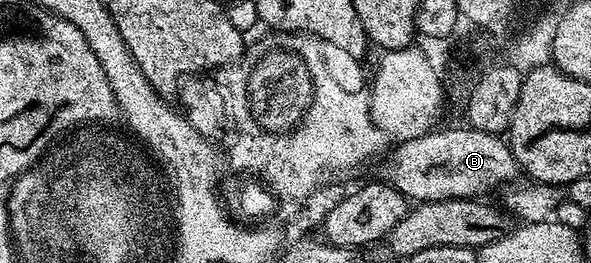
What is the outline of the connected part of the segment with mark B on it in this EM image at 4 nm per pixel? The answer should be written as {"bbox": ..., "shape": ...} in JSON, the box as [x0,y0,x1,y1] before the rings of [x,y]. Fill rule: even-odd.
{"bbox":[387,126,518,201],"shape":[[[467,126],[443,128],[427,132],[422,138],[399,141],[387,157],[387,160],[389,159],[387,183],[400,191],[409,201],[452,200],[455,196],[463,200],[484,198],[487,197],[487,192],[492,192],[495,188],[503,189],[517,179],[515,176],[516,172],[518,173],[518,165],[514,154],[499,135],[480,132],[477,128]]]}

